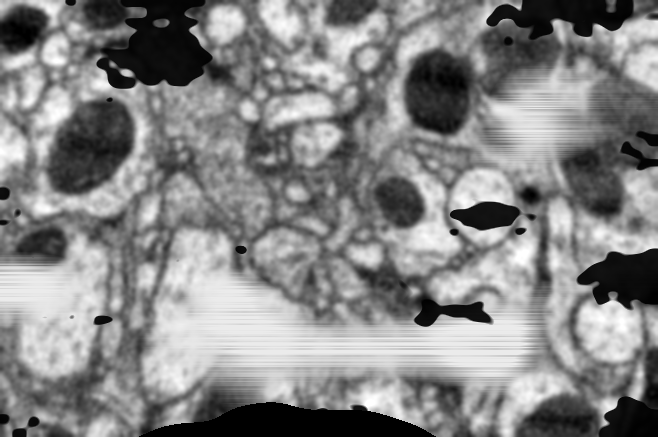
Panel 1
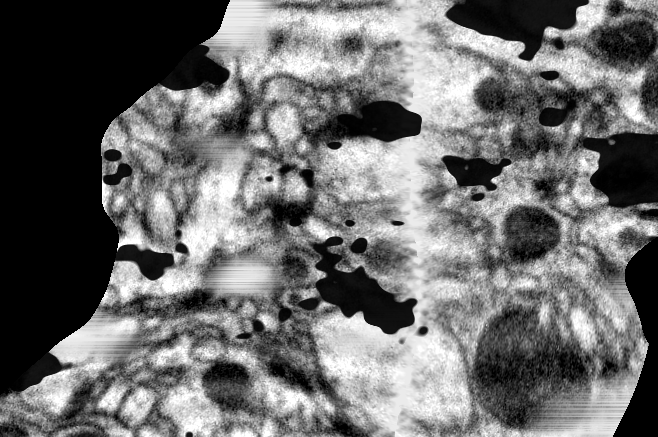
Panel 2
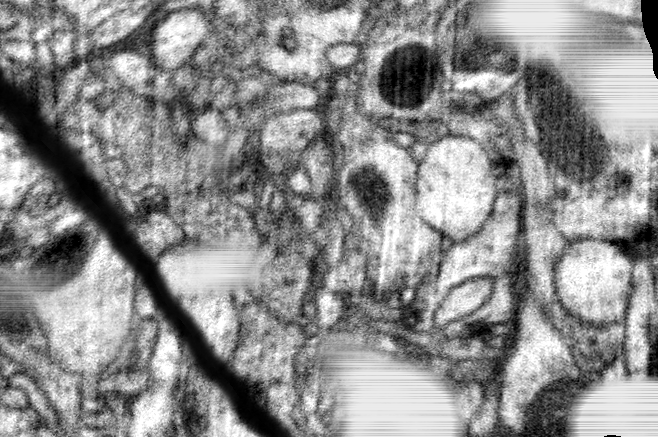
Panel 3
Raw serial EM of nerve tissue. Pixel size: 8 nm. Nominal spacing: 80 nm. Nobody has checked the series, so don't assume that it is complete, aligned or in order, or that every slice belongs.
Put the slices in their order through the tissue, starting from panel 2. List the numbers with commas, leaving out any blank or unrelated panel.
2, 3, 1

